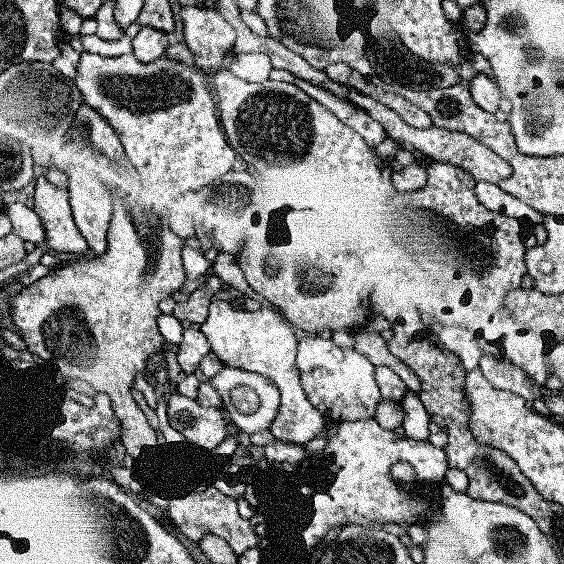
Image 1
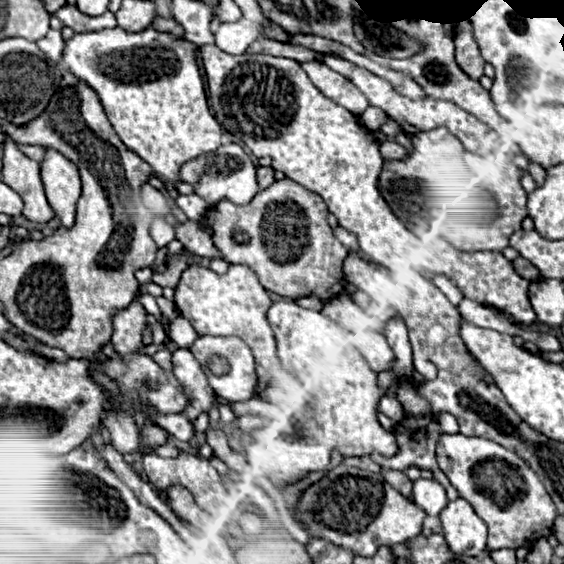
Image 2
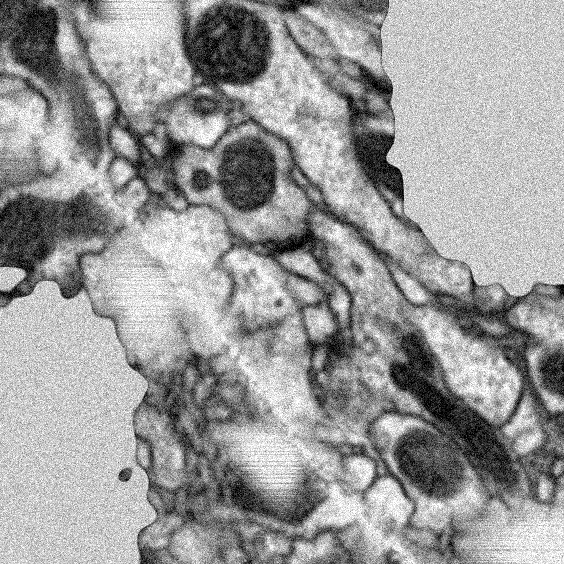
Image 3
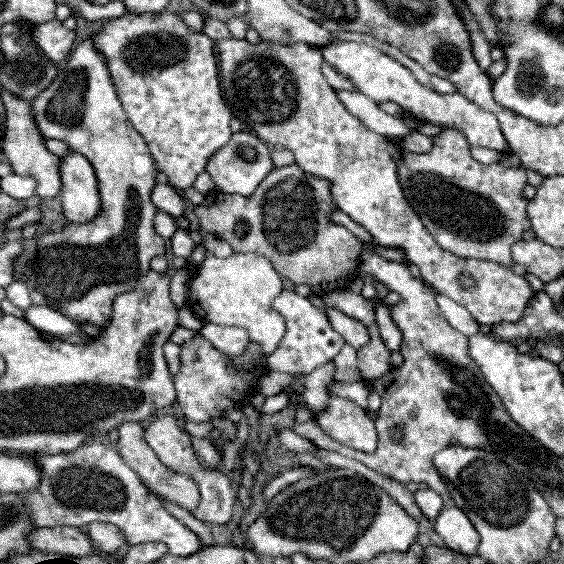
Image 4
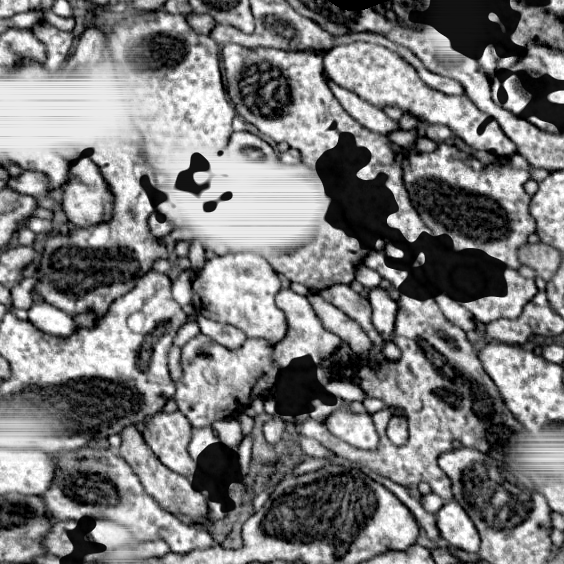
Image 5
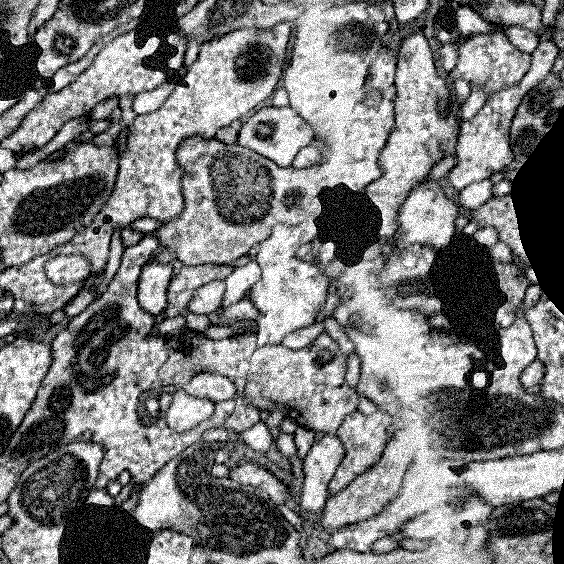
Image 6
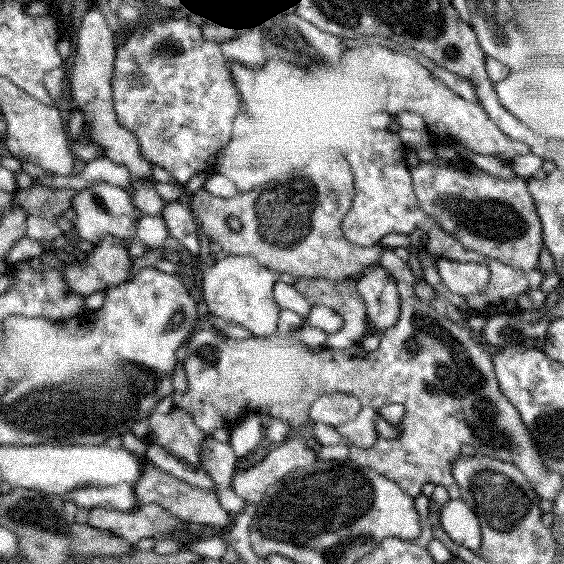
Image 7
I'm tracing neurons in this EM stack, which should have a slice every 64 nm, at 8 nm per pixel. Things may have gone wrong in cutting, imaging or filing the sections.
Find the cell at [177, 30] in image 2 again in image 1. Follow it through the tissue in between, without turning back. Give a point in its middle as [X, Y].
[178, 52]

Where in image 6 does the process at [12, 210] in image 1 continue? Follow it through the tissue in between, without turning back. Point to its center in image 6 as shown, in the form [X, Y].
[475, 195]

